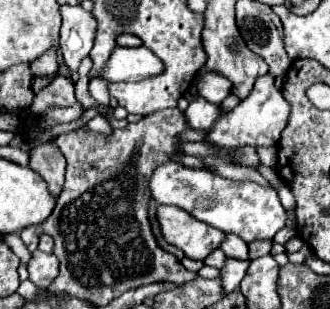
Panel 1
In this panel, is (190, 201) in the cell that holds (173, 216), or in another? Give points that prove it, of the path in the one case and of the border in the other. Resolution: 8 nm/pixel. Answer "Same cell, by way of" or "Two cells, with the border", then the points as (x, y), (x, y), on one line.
Two cells, with the border (159, 204), (179, 207), (179, 209), (187, 211), (195, 219), (225, 232)

